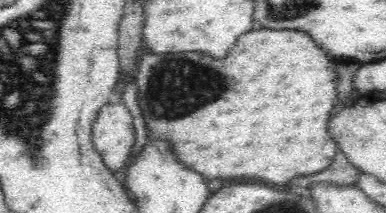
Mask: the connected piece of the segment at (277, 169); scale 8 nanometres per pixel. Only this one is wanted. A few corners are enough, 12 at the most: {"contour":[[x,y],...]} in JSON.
{"contour":[[254,27],[142,54],[147,130],[206,178],[332,165],[336,60]]}

